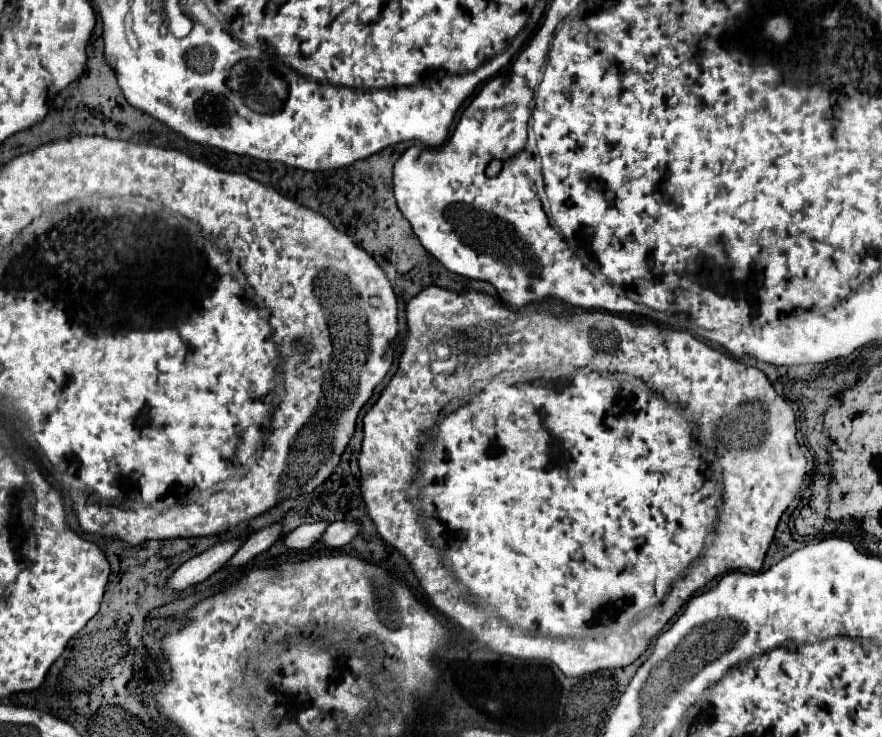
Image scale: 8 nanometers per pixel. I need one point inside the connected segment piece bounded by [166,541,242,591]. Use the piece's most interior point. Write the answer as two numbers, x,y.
199,568

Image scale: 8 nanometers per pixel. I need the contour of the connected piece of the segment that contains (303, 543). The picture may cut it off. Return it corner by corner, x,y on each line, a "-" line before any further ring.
324,521
312,523
312,525
302,525
302,527
294,529
294,531
290,531
288,535
284,535
282,543
284,543
284,547
294,549
294,551
298,551
298,549
308,549
310,545
314,545
314,541
320,537
320,533
322,533
326,527
328,527
328,523
324,523

